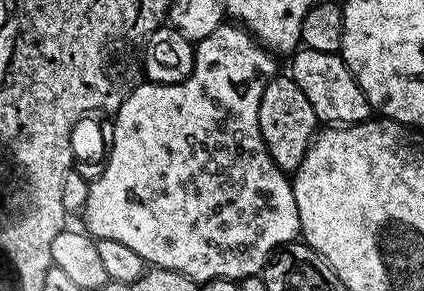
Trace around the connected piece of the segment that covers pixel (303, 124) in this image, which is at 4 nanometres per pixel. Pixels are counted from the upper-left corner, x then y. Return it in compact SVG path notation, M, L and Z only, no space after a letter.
M278 74L263 89L263 97L259 101L259 129L278 169L286 173L296 171L318 134L319 120L303 89L299 89L297 82L288 74Z

